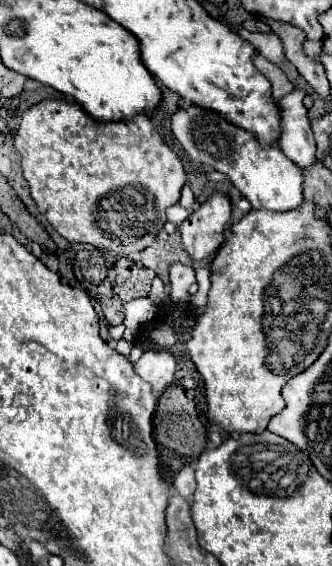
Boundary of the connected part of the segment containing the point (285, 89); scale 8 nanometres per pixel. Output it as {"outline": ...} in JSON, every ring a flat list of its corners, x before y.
{"outline":[[255,53,253,65,269,79,269,83,271,83,271,87,273,87,273,97,275,97,275,99,283,97,285,93,289,93,289,91,293,89,293,85,287,81,287,77,283,75,283,71,281,71,277,65,273,65,271,61,267,61,261,53]]}

